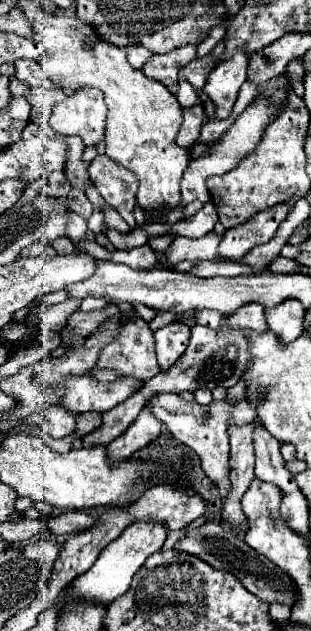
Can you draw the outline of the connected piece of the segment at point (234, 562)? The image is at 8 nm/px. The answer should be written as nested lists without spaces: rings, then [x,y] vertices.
[[[203,523],[203,525],[195,525],[191,529],[187,529],[187,533],[175,543],[175,549],[177,551],[185,551],[193,557],[199,557],[201,561],[209,563],[211,567],[215,569],[225,569],[229,573],[233,573],[241,585],[257,595],[261,601],[267,601],[267,603],[273,603],[273,601],[279,601],[279,603],[287,603],[287,605],[293,605],[295,601],[295,585],[289,577],[285,577],[285,573],[281,573],[281,569],[277,569],[277,565],[273,565],[273,561],[269,561],[265,555],[253,551],[241,537],[237,537],[235,533],[229,533],[227,527],[223,527],[221,523]]]

